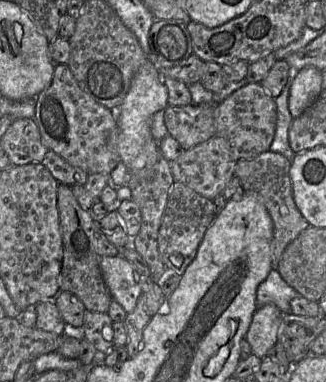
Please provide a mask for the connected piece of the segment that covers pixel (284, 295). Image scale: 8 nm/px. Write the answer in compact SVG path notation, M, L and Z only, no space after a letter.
M273 268L257 288L257 309L266 304L273 304L283 315L291 314L290 302L299 296L300 293L289 286L280 273Z

